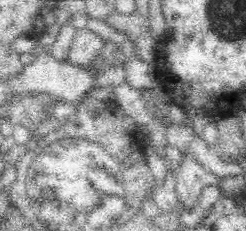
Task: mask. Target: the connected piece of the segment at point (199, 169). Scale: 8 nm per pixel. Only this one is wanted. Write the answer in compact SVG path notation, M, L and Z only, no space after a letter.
M185 154L182 171L175 176L174 191L176 201L178 201L177 214L194 210L202 190L206 186L217 186L220 182L224 182L224 178L211 175L200 162L192 161Z

